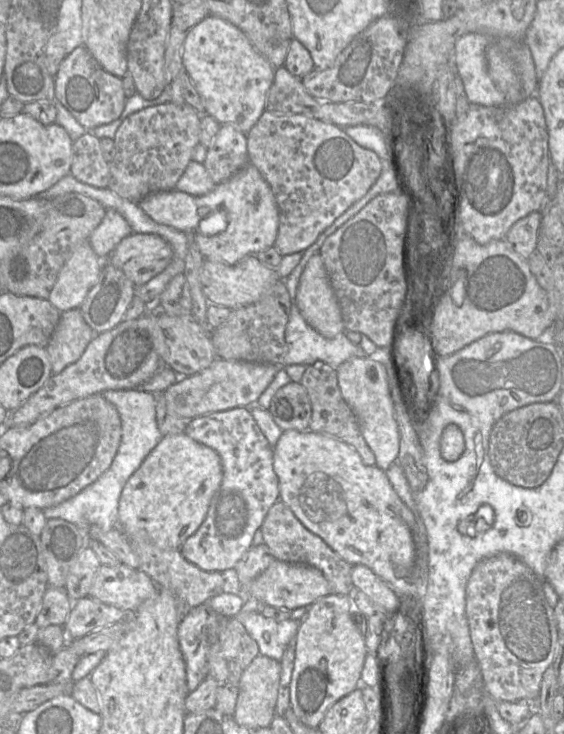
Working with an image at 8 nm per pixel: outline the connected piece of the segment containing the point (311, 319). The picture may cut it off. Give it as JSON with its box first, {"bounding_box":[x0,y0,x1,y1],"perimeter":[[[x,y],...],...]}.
{"bounding_box":[295,253,344,337],"perimeter":[[[319,253],[311,256],[300,276],[295,304],[306,323],[323,337],[344,333],[341,309]]]}

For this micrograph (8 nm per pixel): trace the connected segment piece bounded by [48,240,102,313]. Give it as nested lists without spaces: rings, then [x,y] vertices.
[[[89,240],[79,244],[60,270],[48,301],[60,313],[80,308],[99,280],[101,261]]]

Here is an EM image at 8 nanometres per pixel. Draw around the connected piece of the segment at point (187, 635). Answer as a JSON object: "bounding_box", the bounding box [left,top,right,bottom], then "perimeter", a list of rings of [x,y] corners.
{"bounding_box":[178,604,229,692],"perimeter":[[[206,604],[190,609],[178,626],[178,642],[186,669],[186,683],[193,692],[208,676],[207,657],[229,618],[211,610]]]}

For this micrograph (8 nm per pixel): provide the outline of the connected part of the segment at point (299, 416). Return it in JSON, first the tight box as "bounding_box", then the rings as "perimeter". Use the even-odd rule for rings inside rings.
{"bounding_box":[268,382,312,431],"perimeter":[[[297,382],[281,387],[268,408],[273,420],[282,431],[309,430],[312,408],[306,389]]]}

